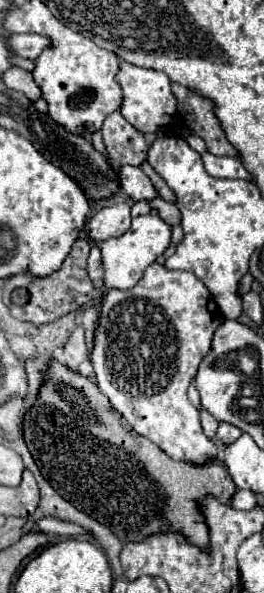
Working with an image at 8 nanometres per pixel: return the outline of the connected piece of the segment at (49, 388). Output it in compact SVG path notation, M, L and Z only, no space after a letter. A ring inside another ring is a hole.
M51 359L39 387L39 395L23 417L23 437L43 477L51 481L51 487L77 509L83 509L83 513L109 527L123 543L141 541L143 537L159 531L183 531L193 545L207 549L207 525L197 509L197 499L211 493L219 501L227 503L231 493L237 491L235 481L219 459L209 459L205 465L195 465L167 457L153 441L137 435L131 429L131 425L111 407L107 397L99 393L93 381L67 365L61 365L57 359Z

